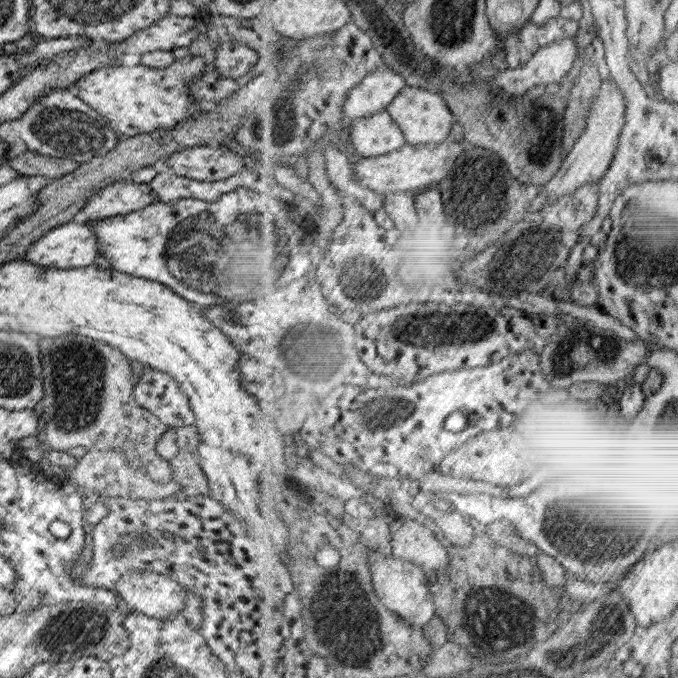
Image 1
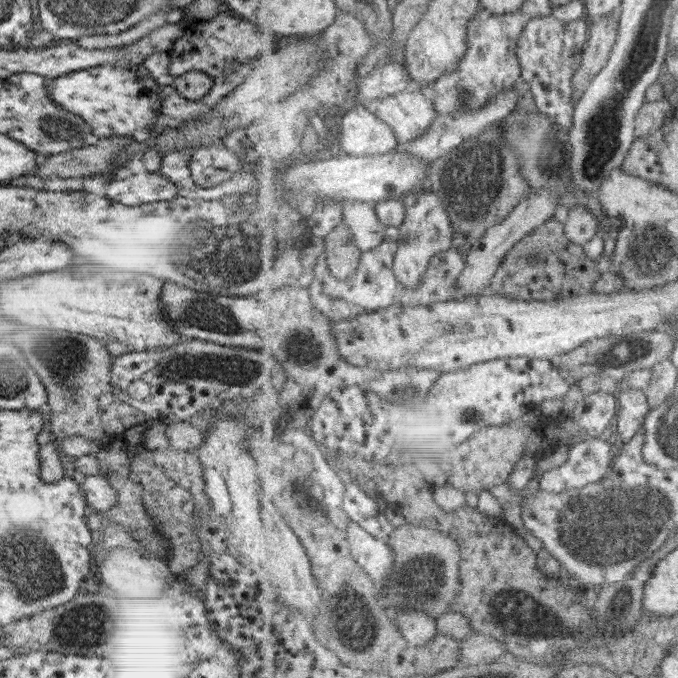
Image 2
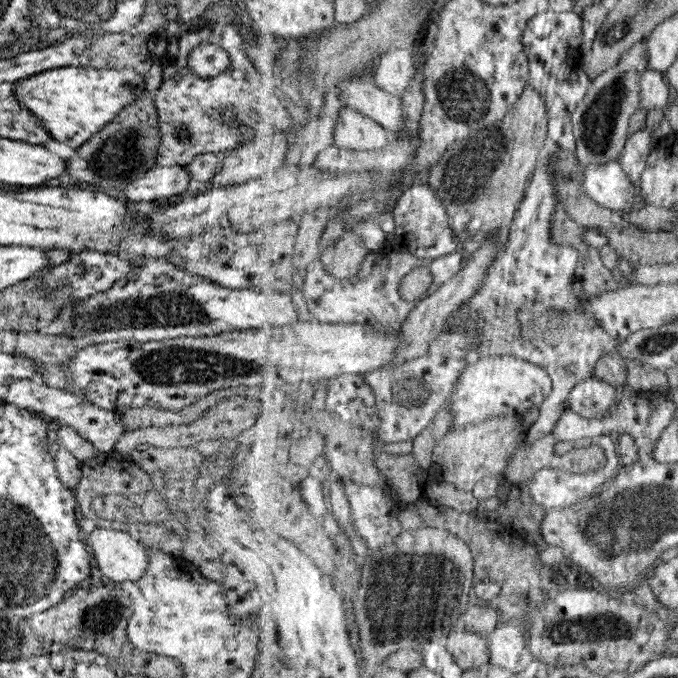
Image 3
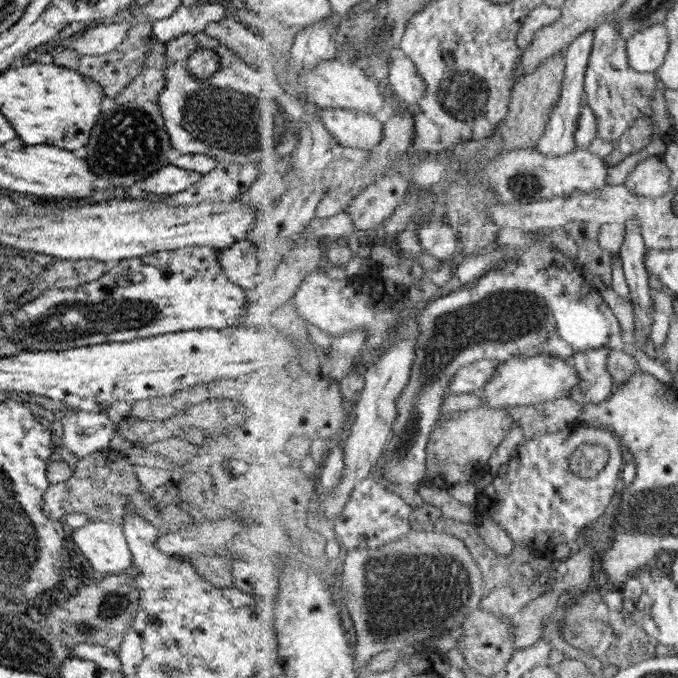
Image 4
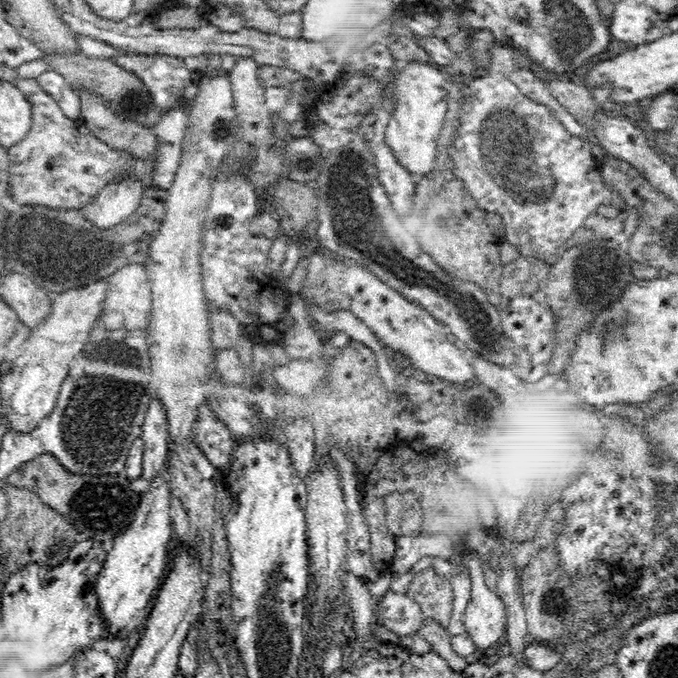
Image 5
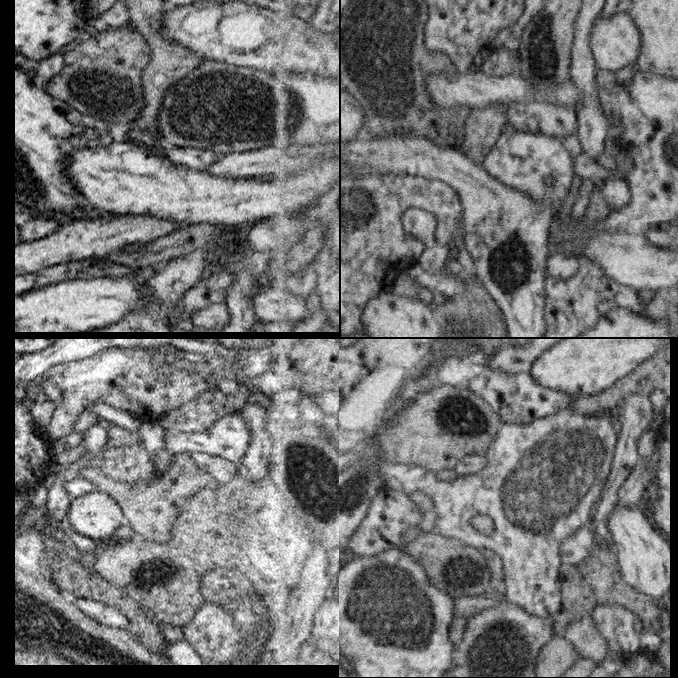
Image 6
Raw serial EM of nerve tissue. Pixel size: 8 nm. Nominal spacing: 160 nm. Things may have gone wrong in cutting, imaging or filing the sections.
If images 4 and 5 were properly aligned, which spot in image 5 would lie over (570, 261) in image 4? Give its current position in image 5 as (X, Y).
(305, 98)

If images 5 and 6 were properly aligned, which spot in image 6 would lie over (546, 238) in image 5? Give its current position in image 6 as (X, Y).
(469, 522)

